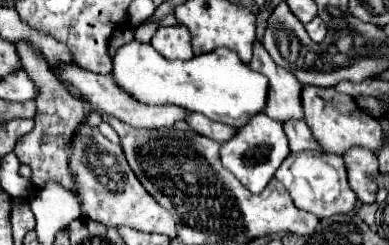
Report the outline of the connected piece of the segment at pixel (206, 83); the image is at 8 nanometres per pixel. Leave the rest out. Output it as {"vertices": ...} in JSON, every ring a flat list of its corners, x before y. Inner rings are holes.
{"vertices":[[132,40,116,50,112,58,112,78,132,98,152,104,176,104,190,112,200,112,228,126,242,126,252,114,264,110,268,78,250,70,232,50,216,48,192,60,166,60,152,44]]}

